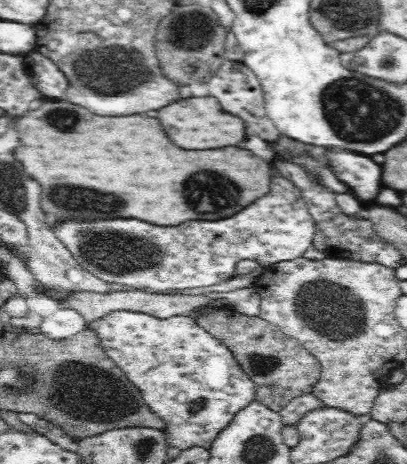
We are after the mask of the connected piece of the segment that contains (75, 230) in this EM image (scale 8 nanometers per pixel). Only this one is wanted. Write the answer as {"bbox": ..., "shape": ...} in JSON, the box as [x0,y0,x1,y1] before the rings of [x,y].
{"bbox":[54,177,315,293],"shape":[[[275,177],[267,196],[249,204],[233,217],[218,221],[185,221],[177,227],[157,227],[133,219],[68,222],[55,226],[54,233],[83,267],[107,283],[129,285],[137,289],[149,289],[153,293],[171,289],[207,287],[225,281],[237,274],[237,264],[243,260],[255,260],[268,268],[283,261],[301,257],[310,248],[315,233],[315,223],[301,192],[283,177]]]}

